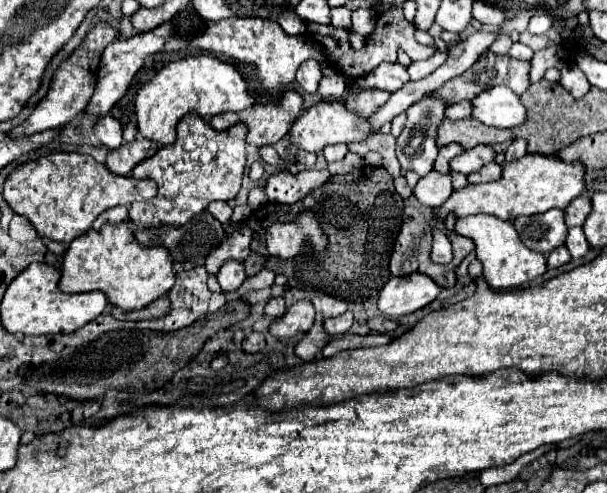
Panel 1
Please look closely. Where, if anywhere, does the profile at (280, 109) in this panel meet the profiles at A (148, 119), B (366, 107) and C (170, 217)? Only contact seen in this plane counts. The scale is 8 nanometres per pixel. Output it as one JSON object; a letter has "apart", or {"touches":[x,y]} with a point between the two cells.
{"A":{"touches":[232,111]},"B":"apart","C":{"touches":[230,127]}}

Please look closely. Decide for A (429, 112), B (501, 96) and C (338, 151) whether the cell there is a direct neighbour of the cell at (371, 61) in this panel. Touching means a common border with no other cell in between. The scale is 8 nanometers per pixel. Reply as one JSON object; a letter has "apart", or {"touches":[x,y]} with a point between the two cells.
{"A":"apart","B":"apart","C":"apart"}

